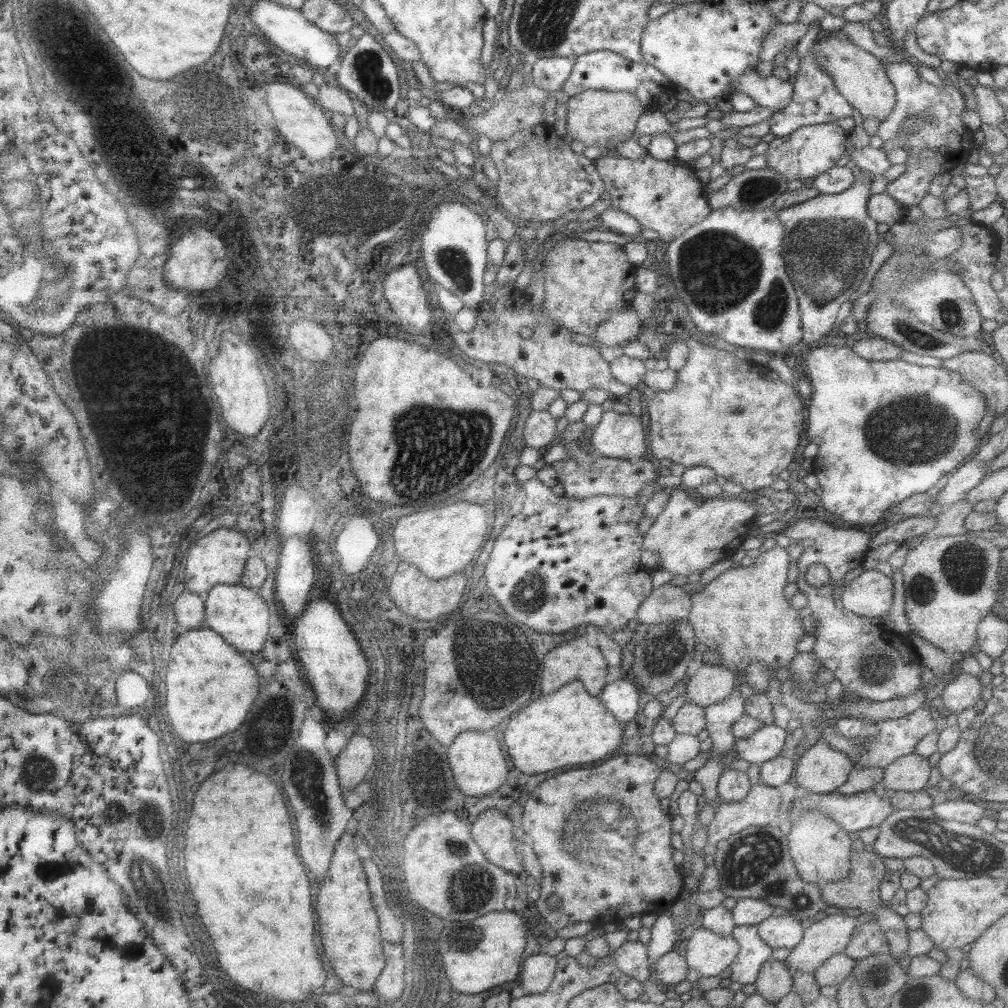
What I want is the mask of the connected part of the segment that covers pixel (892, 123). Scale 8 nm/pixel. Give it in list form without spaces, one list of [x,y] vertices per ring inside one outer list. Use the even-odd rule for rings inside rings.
[[[905,61],[889,63],[884,66],[886,77],[893,85],[895,90],[895,104],[885,120],[881,120],[877,125],[875,135],[882,142],[891,140],[902,127],[902,124],[913,115],[931,112],[929,120],[920,124],[916,130],[910,132],[910,137],[902,146],[907,152],[908,157],[906,169],[901,172],[899,177],[887,183],[883,193],[887,193],[900,205],[917,205],[921,198],[927,194],[928,184],[937,174],[949,172],[953,165],[965,164],[969,155],[969,150],[973,148],[973,130],[967,128],[961,120],[963,109],[966,108],[959,88],[956,84],[933,85],[919,78],[914,64]]]

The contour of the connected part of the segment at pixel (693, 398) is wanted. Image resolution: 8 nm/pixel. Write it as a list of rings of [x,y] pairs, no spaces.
[[[685,340],[685,344],[688,348],[687,359],[685,360],[685,365],[677,373],[675,382],[673,383],[672,389],[667,390],[665,393],[657,391],[655,396],[651,400],[643,405],[643,408],[647,411],[649,415],[649,422],[647,425],[647,439],[649,440],[649,450],[651,450],[651,457],[655,456],[661,460],[661,458],[667,458],[670,462],[675,462],[675,464],[681,464],[681,466],[695,467],[703,466],[710,468],[716,476],[721,476],[726,480],[730,480],[735,484],[741,486],[743,492],[755,492],[759,488],[767,488],[776,480],[777,474],[781,470],[785,470],[787,465],[791,460],[793,460],[793,455],[795,455],[795,448],[799,442],[799,432],[803,430],[803,416],[799,414],[801,412],[801,399],[797,394],[797,390],[793,390],[791,385],[783,384],[777,374],[772,372],[766,364],[755,363],[751,360],[737,360],[735,356],[731,356],[729,352],[725,350],[717,350],[717,348],[709,348],[709,346],[703,346],[695,340]]]

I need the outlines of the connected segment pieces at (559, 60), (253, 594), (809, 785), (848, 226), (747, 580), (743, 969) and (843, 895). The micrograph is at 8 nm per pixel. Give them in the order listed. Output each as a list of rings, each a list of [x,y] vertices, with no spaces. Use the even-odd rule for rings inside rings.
[[[549,56],[543,59],[537,59],[532,64],[530,76],[532,84],[535,84],[539,90],[553,92],[560,90],[563,82],[569,76],[574,63],[574,57],[567,56]]]
[[[216,584],[204,599],[205,628],[216,632],[239,652],[257,652],[263,646],[269,630],[269,612],[266,602],[256,591],[243,585]]]
[[[821,738],[795,760],[793,780],[815,794],[827,794],[841,786],[853,769],[844,752],[831,748]]]
[[[860,175],[849,188],[839,194],[817,194],[805,202],[776,212],[776,217],[784,228],[780,253],[798,300],[802,330],[799,350],[803,353],[808,351],[807,344],[822,340],[838,321],[837,306],[825,304],[831,304],[839,296],[849,296],[850,292],[843,290],[857,288],[859,282],[853,282],[855,274],[864,274],[863,270],[869,264],[871,252],[879,240],[884,240],[885,227],[880,227],[867,214],[866,204],[872,195],[869,184],[869,178]]]
[[[775,545],[759,553],[749,566],[730,567],[703,585],[702,591],[690,593],[690,611],[685,619],[693,629],[694,641],[703,644],[709,652],[718,654],[721,667],[737,674],[743,672],[750,662],[757,661],[769,670],[777,670],[788,665],[798,653],[795,644],[805,631],[798,610],[789,607],[789,599],[783,596],[789,565],[785,548]]]
[[[755,925],[735,927],[730,936],[737,943],[738,951],[729,965],[731,975],[728,978],[731,983],[753,985],[762,964],[772,960],[772,948],[759,938]]]
[[[851,850],[849,874],[843,880],[829,882],[820,886],[820,897],[827,907],[836,907],[838,910],[851,910],[852,913],[874,913],[881,907],[878,894],[879,884],[883,879],[886,868],[883,860],[875,853]]]

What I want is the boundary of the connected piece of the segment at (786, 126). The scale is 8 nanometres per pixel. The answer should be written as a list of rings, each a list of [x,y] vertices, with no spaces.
[[[811,45],[805,56],[800,58],[795,83],[792,84],[791,100],[785,108],[773,112],[768,118],[769,132],[775,137],[787,136],[802,126],[821,124],[825,121],[835,122],[838,118],[851,116],[852,106],[836,91],[831,77],[820,67],[816,56],[818,56],[818,48]]]

